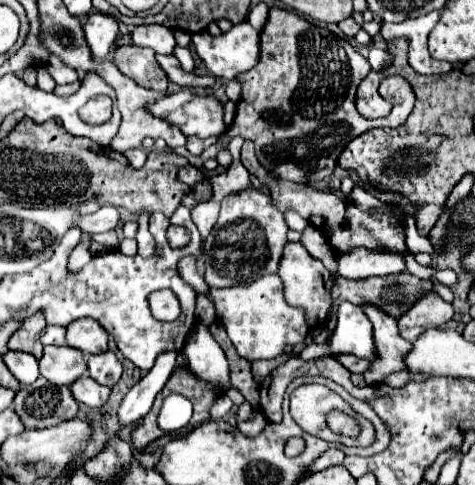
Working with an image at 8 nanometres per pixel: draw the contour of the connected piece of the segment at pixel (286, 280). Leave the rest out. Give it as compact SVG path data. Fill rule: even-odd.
M288 243L284 247L284 255L280 259L278 275L280 275L282 283L284 283L286 301L292 307L302 307L304 309L308 327L318 327L320 323L326 323L328 311L332 307L332 297L330 297L330 289L332 289L332 279L330 277L332 275L322 265L322 261L314 259L300 243ZM328 283L330 283L330 289L328 289Z

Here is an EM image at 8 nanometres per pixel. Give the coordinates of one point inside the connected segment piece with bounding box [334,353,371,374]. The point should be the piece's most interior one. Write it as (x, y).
(355, 365)

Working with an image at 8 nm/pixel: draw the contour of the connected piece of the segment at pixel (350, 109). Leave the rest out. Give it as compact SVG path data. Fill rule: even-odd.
M272 7L260 33L260 61L238 77L244 83L242 97L222 141L210 145L198 157L186 147L176 147L174 153L186 157L190 165L202 167L206 159L214 159L234 137L242 137L254 143L256 157L270 177L316 187L322 179L332 175L348 141L374 127L402 125L414 107L414 91L408 81L400 75L388 75L382 81L382 97L392 103L390 115L380 119L362 117L356 109L356 89L368 73L368 59L352 49L346 39L308 23L294 11ZM302 79L306 79L306 85L300 85Z

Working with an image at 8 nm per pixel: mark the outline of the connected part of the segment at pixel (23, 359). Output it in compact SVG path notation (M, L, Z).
M8 351L4 355L4 363L6 367L12 371L12 375L22 383L22 385L30 385L38 379L38 359L32 357L30 353L16 353L16 351Z

